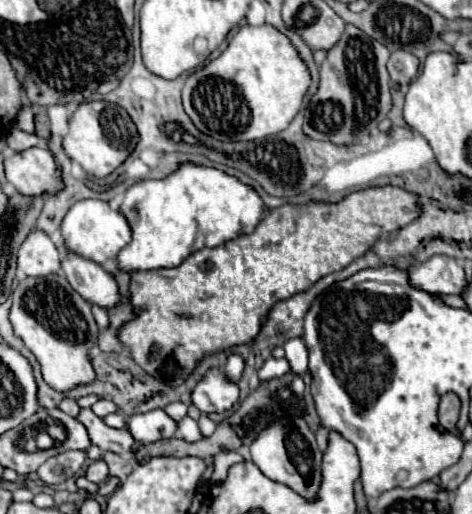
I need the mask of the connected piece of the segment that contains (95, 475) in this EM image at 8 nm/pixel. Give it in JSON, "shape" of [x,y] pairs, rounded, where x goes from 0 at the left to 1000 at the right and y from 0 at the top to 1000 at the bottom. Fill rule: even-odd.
{"shape":[[[197,897],[189,909],[184,909],[184,916],[180,916],[180,924],[184,924],[184,932],[189,936],[197,936],[197,940],[218,940],[218,936],[227,936],[227,928],[231,928],[231,920],[227,920],[227,905],[222,905],[222,897]]]}

